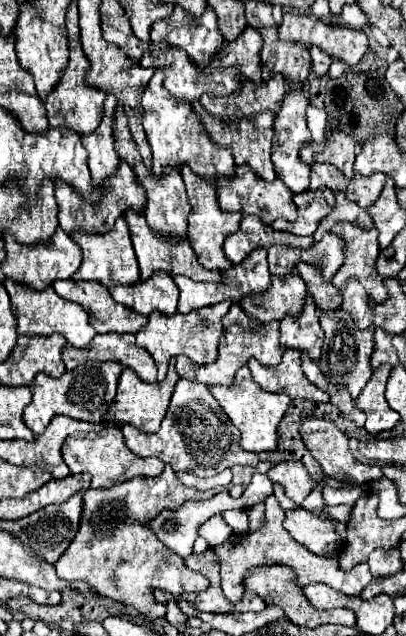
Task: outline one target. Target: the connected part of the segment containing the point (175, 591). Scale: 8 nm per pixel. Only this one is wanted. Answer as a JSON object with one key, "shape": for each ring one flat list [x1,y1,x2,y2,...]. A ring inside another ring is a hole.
{"shape":[[167,464,163,474,157,478,133,478,113,488,91,488,83,492,83,520,71,546,55,564,57,576,69,582,81,580,101,596,113,598,125,606,133,606,137,612,150,620,164,618,166,607,153,600,153,588,161,588,173,596,181,596,183,592,207,590,209,580,203,574,189,570,185,562,179,556,175,556,175,552,171,552,163,542,159,542,159,538,147,528,147,524,161,510,175,510,187,500,209,499,221,491,221,488,207,491,187,488,179,482,175,472],[121,502,125,504,125,514,123,518,117,518,117,504],[94,515,105,520,121,521,113,524,93,524]]}

